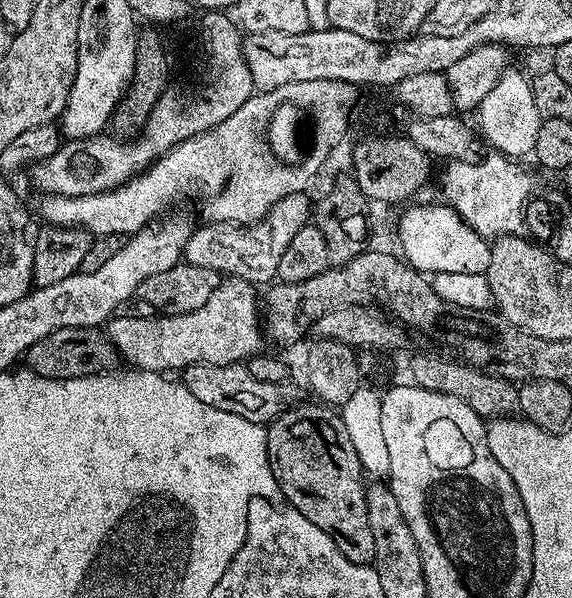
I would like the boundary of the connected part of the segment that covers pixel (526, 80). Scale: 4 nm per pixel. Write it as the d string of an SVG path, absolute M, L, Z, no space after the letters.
M507 70L500 78L500 82L496 82L492 90L488 90L488 98L484 98L484 102L478 105L476 115L482 123L482 132L493 151L511 158L529 157L533 153L536 134L543 119L536 110L534 85L529 75L526 77L522 72Z

